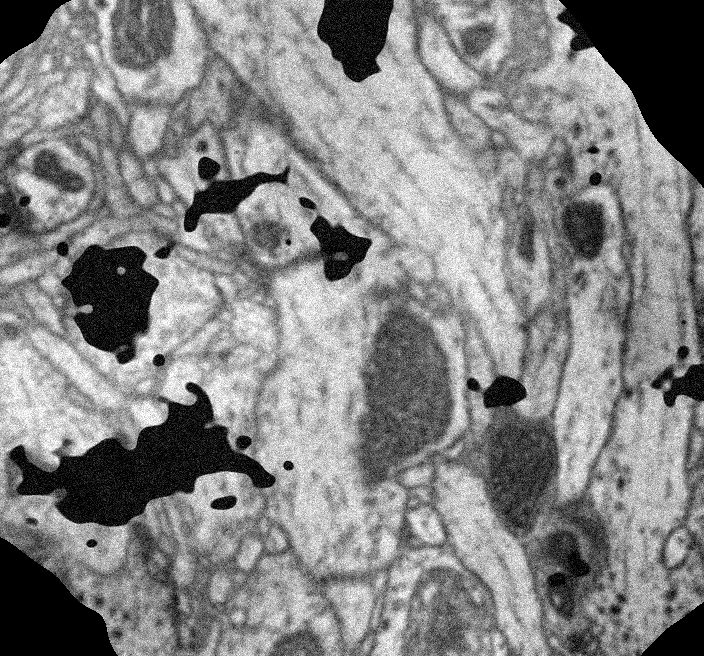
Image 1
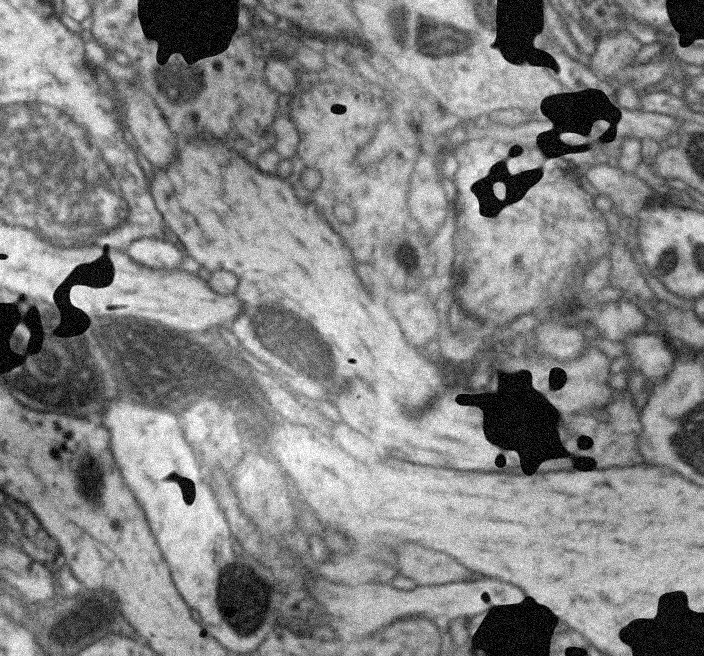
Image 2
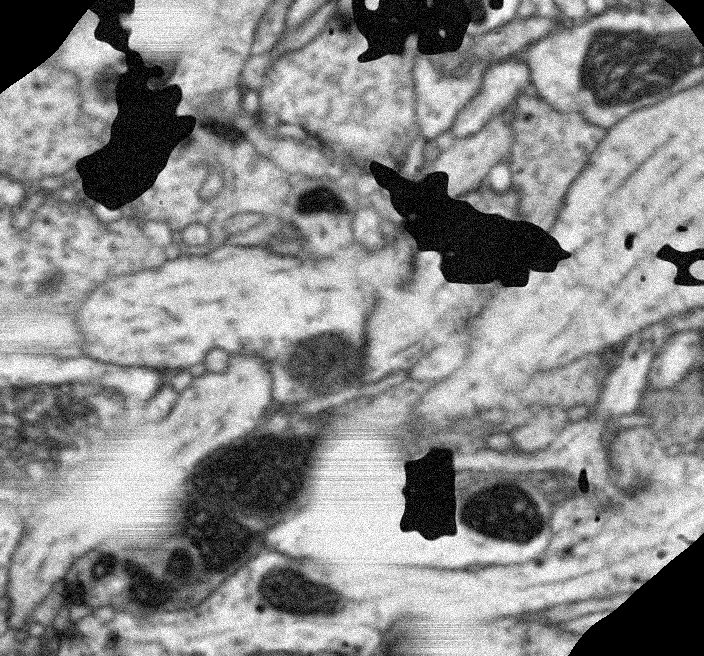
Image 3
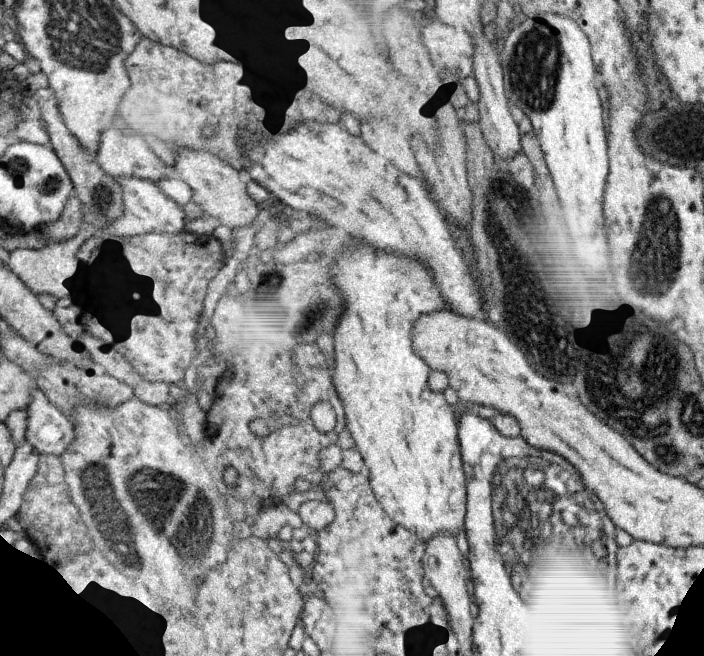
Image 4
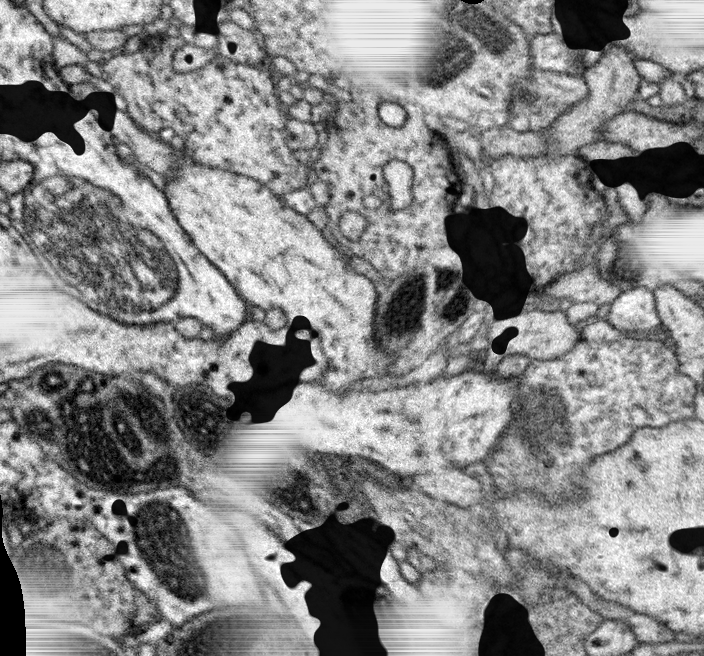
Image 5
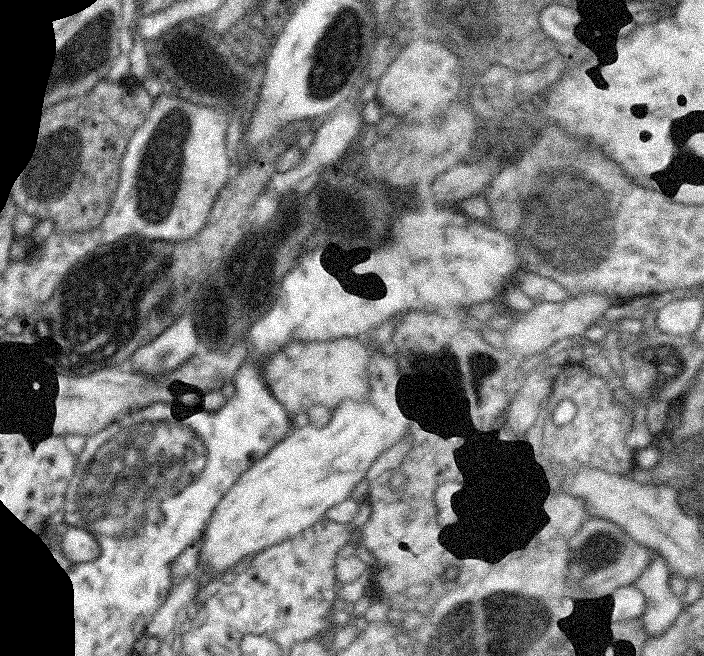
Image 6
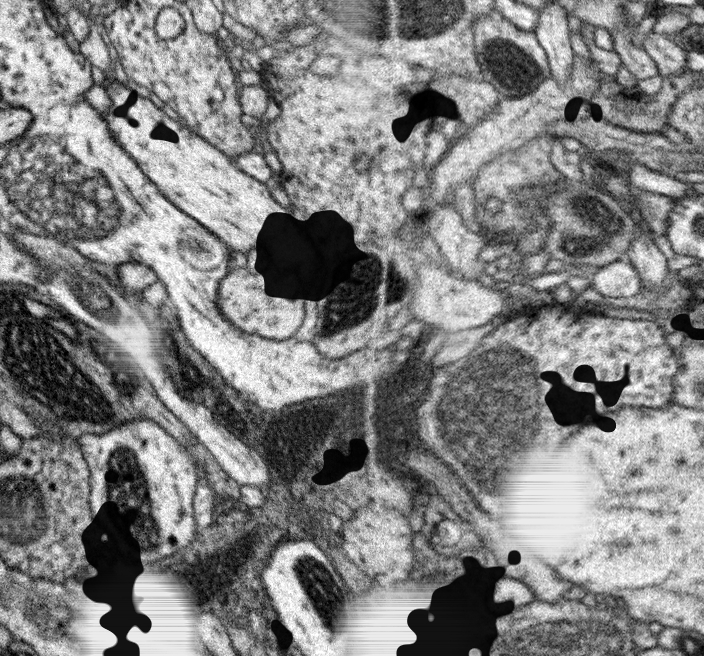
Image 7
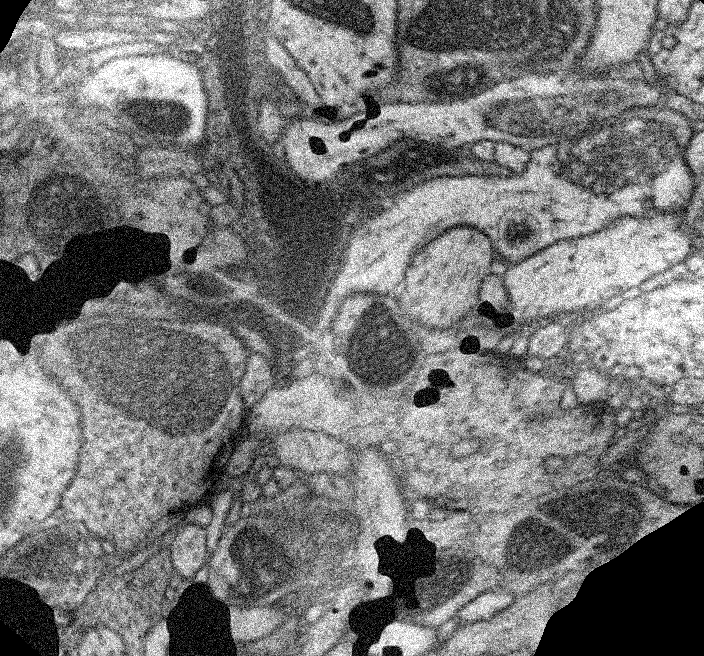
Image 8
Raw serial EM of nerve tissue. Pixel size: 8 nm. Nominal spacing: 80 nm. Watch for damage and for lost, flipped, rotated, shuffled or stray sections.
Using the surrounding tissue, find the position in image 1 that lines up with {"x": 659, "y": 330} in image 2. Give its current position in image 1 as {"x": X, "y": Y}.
{"x": 122, "y": 153}

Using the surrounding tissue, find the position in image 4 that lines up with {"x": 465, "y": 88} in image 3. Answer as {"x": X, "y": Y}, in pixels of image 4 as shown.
{"x": 129, "y": 182}

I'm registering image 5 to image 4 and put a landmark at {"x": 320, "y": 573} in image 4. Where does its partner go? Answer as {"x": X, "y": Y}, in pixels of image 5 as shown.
{"x": 266, "y": 86}

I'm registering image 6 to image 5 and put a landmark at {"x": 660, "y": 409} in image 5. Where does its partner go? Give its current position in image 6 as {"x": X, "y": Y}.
{"x": 700, "y": 216}

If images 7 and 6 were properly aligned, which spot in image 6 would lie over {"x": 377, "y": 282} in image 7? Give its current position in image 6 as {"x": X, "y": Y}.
{"x": 459, "y": 378}

